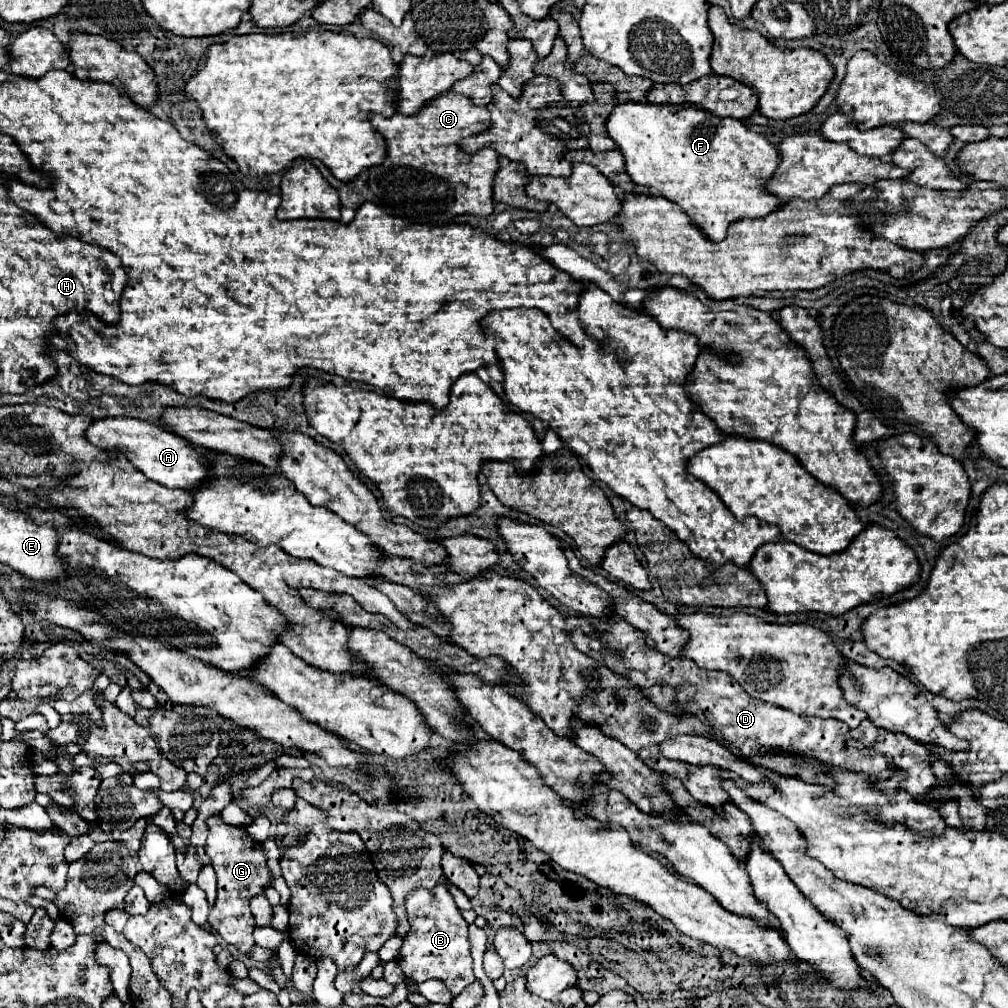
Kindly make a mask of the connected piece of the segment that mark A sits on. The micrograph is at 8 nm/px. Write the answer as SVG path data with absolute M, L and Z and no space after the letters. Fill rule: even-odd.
M107 416L101 420L93 420L85 432L85 438L103 450L125 454L127 460L137 470L141 470L149 480L161 482L163 486L169 486L169 488L191 490L209 476L199 452L193 446L189 446L183 438L175 436L173 432L165 430L159 424L125 418L125 416L119 416L119 418Z

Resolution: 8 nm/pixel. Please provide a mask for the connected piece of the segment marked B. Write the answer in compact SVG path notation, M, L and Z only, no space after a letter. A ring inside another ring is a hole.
M437 884L433 890L413 890L405 898L411 930L405 936L405 944L397 956L397 964L405 976L413 982L425 982L429 978L443 980L453 996L475 980L473 958L469 948L467 922L453 902L453 896L445 884Z

